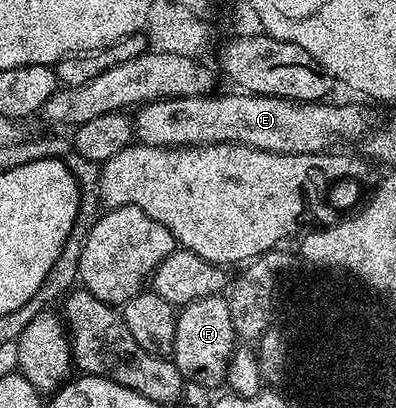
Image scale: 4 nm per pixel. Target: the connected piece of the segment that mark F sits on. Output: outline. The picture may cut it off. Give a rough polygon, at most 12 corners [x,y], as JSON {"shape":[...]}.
{"shape":[[228,299],[177,313],[171,359],[186,381],[217,390],[237,343]]}

